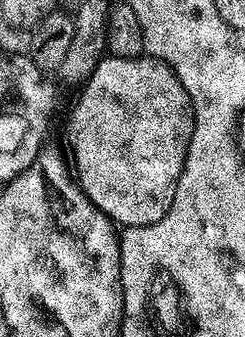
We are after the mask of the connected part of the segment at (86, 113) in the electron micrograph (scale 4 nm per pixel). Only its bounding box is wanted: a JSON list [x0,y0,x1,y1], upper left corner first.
[68,56,194,227]

